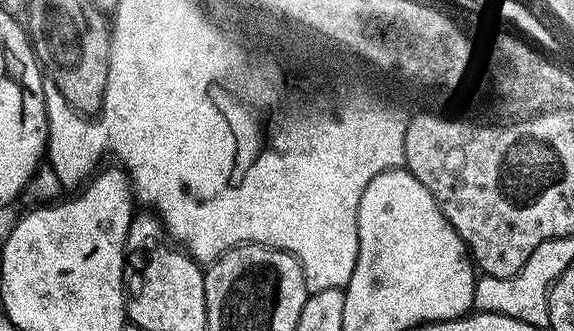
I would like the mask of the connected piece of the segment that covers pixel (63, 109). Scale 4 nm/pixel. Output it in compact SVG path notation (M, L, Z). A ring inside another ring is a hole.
M47 90L41 93L40 99L44 102L44 114L48 126L45 159L56 172L56 177L62 183L63 189L77 189L85 185L91 173L99 167L98 159L103 159L107 155L98 138L98 132L102 128L89 115L75 112L66 103L64 94Z

